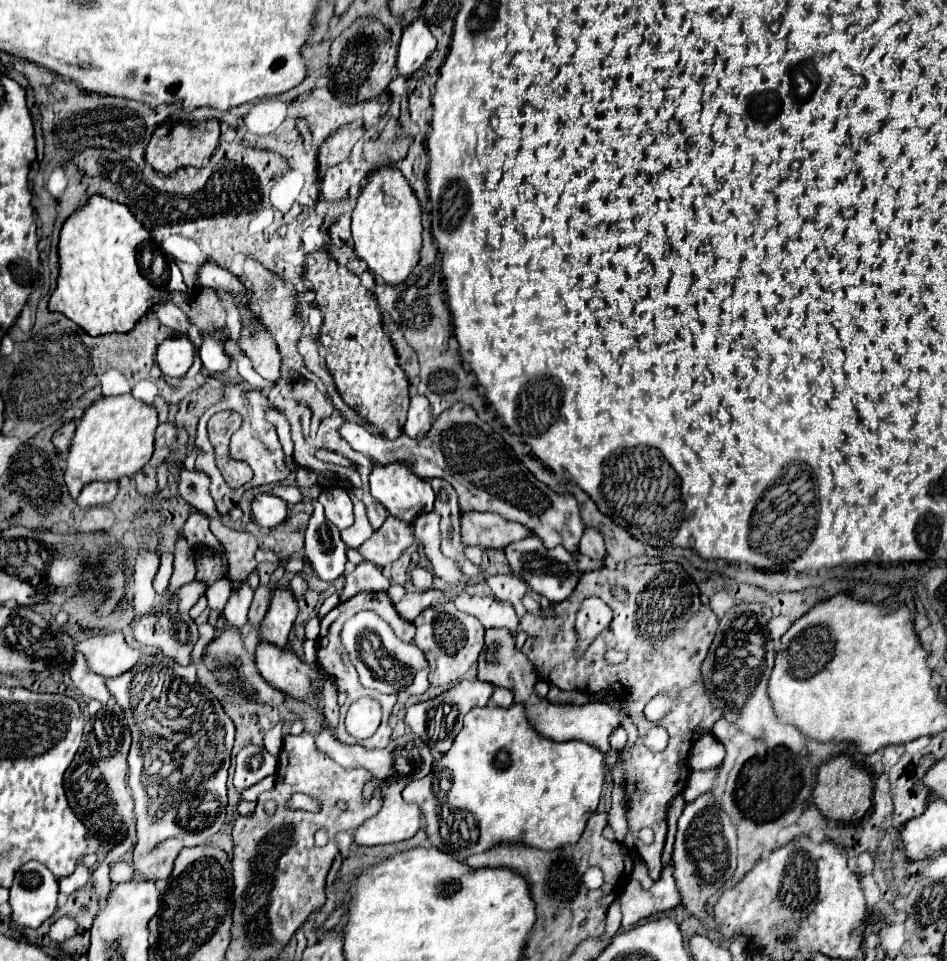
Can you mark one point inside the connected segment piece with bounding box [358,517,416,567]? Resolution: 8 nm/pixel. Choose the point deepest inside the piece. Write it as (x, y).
(386, 545)

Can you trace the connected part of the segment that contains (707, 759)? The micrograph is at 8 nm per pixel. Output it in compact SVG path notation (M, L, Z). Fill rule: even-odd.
M708 735L708 737L702 737L694 745L690 759L688 759L688 767L692 771L696 771L696 769L702 769L702 771L704 769L718 769L724 761L724 755L726 755L724 745L718 739L714 739L712 735Z

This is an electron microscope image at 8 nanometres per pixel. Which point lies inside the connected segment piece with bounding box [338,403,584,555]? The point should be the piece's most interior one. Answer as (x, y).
(476, 462)

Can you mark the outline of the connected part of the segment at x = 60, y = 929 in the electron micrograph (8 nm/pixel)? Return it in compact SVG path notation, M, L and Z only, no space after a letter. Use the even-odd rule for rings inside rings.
M60 917L60 919L56 919L56 921L52 923L48 935L50 935L50 939L62 943L62 941L74 937L76 931L78 931L78 923L76 923L74 917Z

